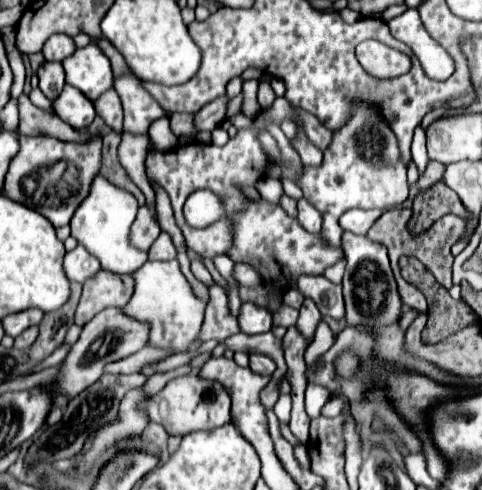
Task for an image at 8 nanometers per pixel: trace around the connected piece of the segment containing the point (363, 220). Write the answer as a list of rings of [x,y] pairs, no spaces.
[[[342,214],[340,216],[340,226],[348,232],[354,234],[366,234],[370,230],[370,226],[374,224],[374,214]]]

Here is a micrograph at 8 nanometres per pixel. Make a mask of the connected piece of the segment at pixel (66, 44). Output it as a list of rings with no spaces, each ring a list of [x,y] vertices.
[[[52,34],[46,40],[46,44],[42,48],[42,54],[44,54],[46,60],[58,60],[58,62],[62,62],[74,50],[76,50],[76,46],[74,46],[74,42],[72,42],[70,36],[66,36],[66,34]]]

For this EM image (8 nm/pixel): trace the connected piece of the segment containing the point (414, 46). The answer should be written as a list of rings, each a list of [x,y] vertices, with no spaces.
[[[416,8],[388,20],[388,28],[396,40],[410,46],[428,78],[446,80],[454,72],[452,58],[444,52],[444,48],[440,48],[440,44],[436,44],[436,40],[432,40],[432,36],[428,36]]]

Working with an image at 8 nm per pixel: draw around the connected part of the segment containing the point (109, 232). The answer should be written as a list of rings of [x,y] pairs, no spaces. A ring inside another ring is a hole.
[[[96,176],[96,180],[92,182],[92,192],[84,200],[84,204],[80,204],[80,208],[76,210],[76,214],[70,222],[72,236],[92,256],[96,256],[100,260],[104,270],[110,270],[116,274],[136,272],[148,260],[148,254],[136,252],[128,244],[128,232],[130,232],[132,220],[136,218],[136,212],[138,212],[138,202],[130,192],[110,184],[102,176]]]

